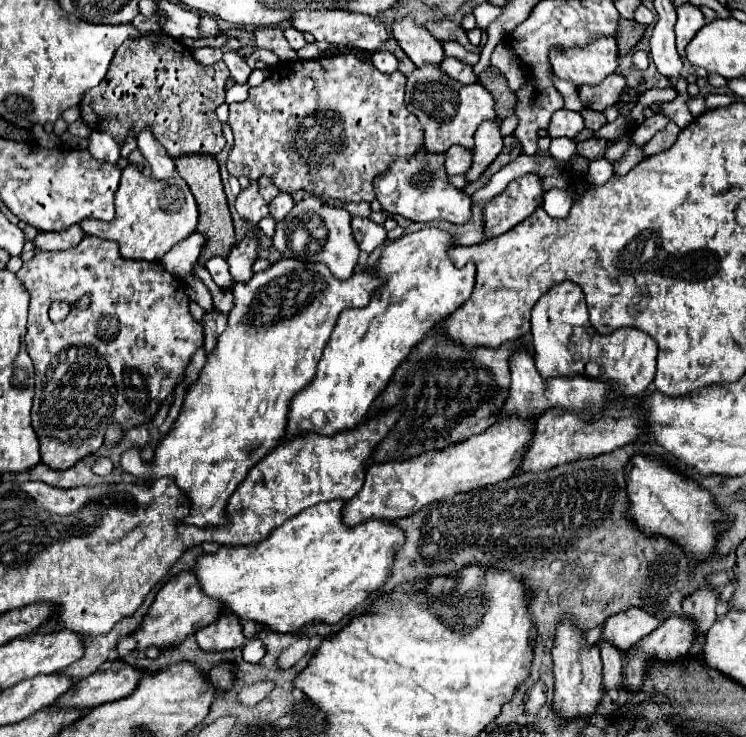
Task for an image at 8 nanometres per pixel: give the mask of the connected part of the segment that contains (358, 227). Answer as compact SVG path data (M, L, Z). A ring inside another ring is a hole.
M352 218L352 232L358 242L358 248L368 254L386 242L384 226L374 224L370 218Z

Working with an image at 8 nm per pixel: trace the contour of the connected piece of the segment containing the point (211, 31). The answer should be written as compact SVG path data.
M204 14L202 16L202 20L200 20L200 30L202 30L202 36L216 36L216 32L218 32L218 24L216 24L216 20L212 18L212 16L208 16L208 14Z

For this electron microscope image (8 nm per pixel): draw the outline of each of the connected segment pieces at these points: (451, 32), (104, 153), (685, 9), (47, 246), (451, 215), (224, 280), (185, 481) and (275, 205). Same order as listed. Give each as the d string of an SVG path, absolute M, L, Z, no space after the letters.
M444 18L444 20L434 20L434 22L426 22L426 30L436 38L436 40L440 40L440 42L444 42L444 40L456 40L456 42L460 42L466 50L470 50L470 52L482 52L482 46L478 44L478 46L472 46L470 44L470 40L466 38L466 32L460 28L460 26L456 26L452 20L448 20L448 18Z
M92 132L88 152L98 162L116 164L120 160L120 146L106 132Z
M684 4L678 10L678 22L676 22L676 46L678 46L678 54L684 60L684 74L690 74L690 64L686 60L686 46L688 42L696 36L696 32L706 24L700 8L692 6L692 4Z
M76 224L72 228L66 228L64 232L38 232L34 238L34 244L40 250L68 250L68 248L74 248L82 238L84 238L84 232Z
M420 152L408 162L394 162L394 166L384 172L384 176L376 178L374 190L376 198L390 216L402 214L412 222L432 222L432 220L448 220L454 224L464 224L470 220L472 200L462 190L448 184L448 174L442 166L442 154Z
M214 258L214 260L208 260L208 264L206 264L206 268L208 268L208 272L212 274L212 278L214 278L214 282L220 286L220 288L230 288L232 284L234 284L234 280L232 280L232 276L230 276L230 272L228 272L228 262L226 262L226 258Z
M282 258L282 260L278 260L278 262L272 264L268 270L254 274L252 280L248 280L246 284L234 284L234 286L232 286L234 308L232 308L230 314L228 314L228 326L226 326L226 330L218 336L216 348L208 354L208 362L204 364L204 368L202 368L198 380L190 384L190 388L188 388L188 392L186 392L186 398L184 398L186 402L182 404L180 414L178 414L176 422L172 424L170 432L154 446L154 458L152 458L150 462L142 460L140 448L134 446L134 448L126 450L126 452L122 454L122 458L120 458L122 470L124 470L126 474L138 478L138 480L144 480L146 484L150 484L150 482L154 482L154 480L158 480L158 478L162 478L162 476L172 478L172 480L176 482L176 486L184 492L184 496L192 502L190 514L184 518L184 524L194 524L194 526L200 526L200 528L206 528L208 524L210 524L210 526L224 526L224 524L228 524L228 520L230 520L228 514L226 514L228 498L230 498L232 492L238 488L238 484L246 478L248 470L250 470L252 466L256 466L272 448L276 448L276 446L284 440L286 428L288 428L288 410L290 410L290 402L292 402L294 394L298 394L302 388L306 388L306 386L314 380L314 376L316 376L316 366L318 366L318 362L320 362L322 350L326 348L328 338L330 338L332 330L336 328L336 320L338 320L340 312L346 310L346 308L360 308L360 306L366 306L368 300L370 300L370 296L372 296L372 288L376 288L376 276L372 276L372 272L362 272L362 270L358 270L358 272L354 272L352 278L348 278L348 280L342 282L342 280L336 280L336 278L328 272L328 268L324 268L324 264L310 264L310 262L292 260L292 258Z
M278 194L268 206L270 206L270 216L272 216L276 222L280 222L280 220L284 220L284 218L290 214L290 210L294 208L294 202L292 202L292 196L288 196L288 194Z

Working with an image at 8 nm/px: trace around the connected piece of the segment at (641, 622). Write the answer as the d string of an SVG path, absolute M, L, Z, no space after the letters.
M628 608L626 612L614 614L606 620L604 632L600 638L610 640L620 650L624 650L624 648L632 648L634 644L638 644L644 636L654 632L660 624L662 620L646 612L644 608Z

